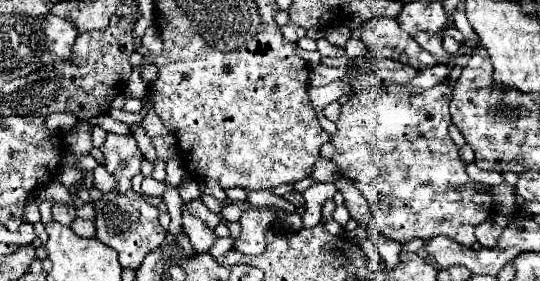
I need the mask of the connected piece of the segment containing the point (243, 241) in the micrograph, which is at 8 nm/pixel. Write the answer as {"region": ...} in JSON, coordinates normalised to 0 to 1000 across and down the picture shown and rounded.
{"region":[[[467,733],[463,747],[448,754],[448,833],[433,861],[433,883],[452,904],[481,904],[493,883],[489,819],[496,819],[507,783],[511,754],[500,733]]]}

